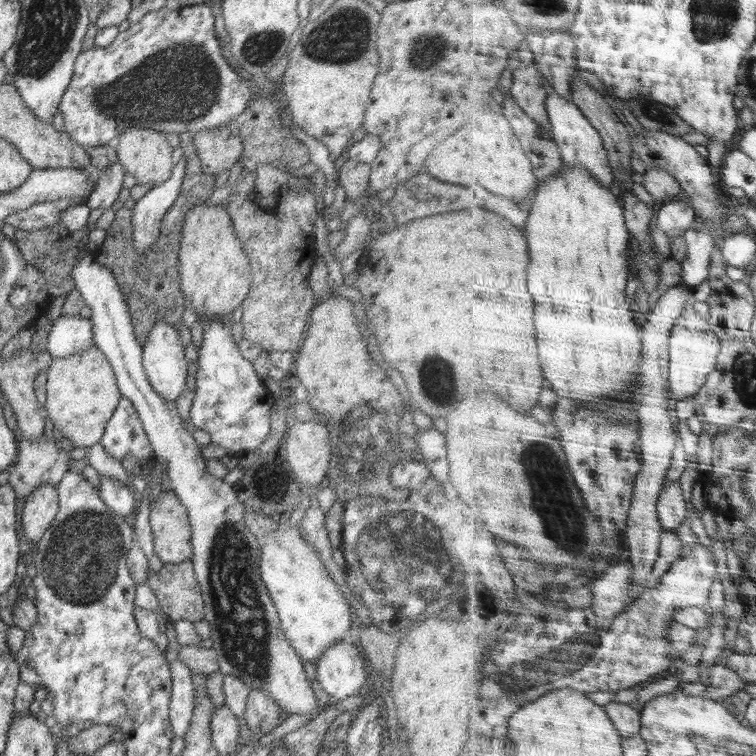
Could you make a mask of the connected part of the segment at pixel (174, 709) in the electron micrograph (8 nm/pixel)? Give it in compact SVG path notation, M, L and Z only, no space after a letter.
M179 656L169 665L172 679L170 723L175 735L184 736L190 728L195 699L191 670Z

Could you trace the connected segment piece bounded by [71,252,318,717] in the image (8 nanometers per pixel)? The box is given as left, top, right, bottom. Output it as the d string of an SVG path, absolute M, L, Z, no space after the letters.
M89 252L82 257L78 257L71 277L74 290L80 294L85 303L91 308L90 320L92 321L94 346L104 353L108 362L113 368L117 387L122 397L127 398L136 409L140 417L143 429L148 435L148 441L152 445L154 458L156 460L166 460L168 463L167 472L170 480L170 490L176 493L180 503L186 508L188 521L190 521L192 545L193 571L198 582L201 596L203 598L204 619L212 629L212 649L216 651L219 671L223 675L232 675L240 678L249 688L267 690L267 693L275 700L275 704L285 708L291 714L314 713L317 698L312 690L310 681L306 677L304 666L294 647L288 642L284 631L281 629L277 608L272 602L268 590L262 583L259 573L259 562L262 554L262 540L258 539L252 531L246 527L244 519L244 506L238 502L233 486L226 484L219 475L211 475L208 472L208 464L204 462L203 454L189 431L185 426L175 401L162 398L150 384L143 367L143 345L136 340L135 328L133 325L133 311L126 304L121 293L116 277L111 269L100 266Z

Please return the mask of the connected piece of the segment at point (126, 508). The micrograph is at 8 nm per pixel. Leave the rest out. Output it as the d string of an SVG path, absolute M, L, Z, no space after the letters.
M101 476L99 497L115 514L131 520L138 506L138 495L122 482Z

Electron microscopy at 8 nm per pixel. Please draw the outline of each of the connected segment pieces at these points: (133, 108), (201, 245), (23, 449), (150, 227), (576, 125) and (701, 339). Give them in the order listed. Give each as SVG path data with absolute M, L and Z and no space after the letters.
M207 2L182 7L178 11L163 7L158 11L148 12L141 19L138 24L131 24L128 30L120 32L109 48L93 47L90 50L84 50L75 60L74 74L60 102L58 112L62 113L64 117L63 131L67 132L70 138L75 140L80 146L88 148L90 146L106 145L123 130L134 127L152 129L161 133L173 133L175 139L180 133L189 132L194 134L194 132L199 130L218 128L234 119L238 120L254 100L255 90L252 83L238 76L234 69L226 63L222 53L220 53L220 40L216 37L215 19Z
M208 202L200 203L185 214L179 261L181 289L188 303L192 305L195 313L202 320L205 318L220 319L222 316L232 314L234 310L240 308L249 293L252 275L248 257L244 254L240 242L238 242L226 203L214 206L208 205Z
M45 435L38 442L36 440L34 442L20 440L17 457L15 466L10 472L9 484L12 486L15 499L18 502L26 500L26 497L34 492L38 486L50 484L50 486L56 487L62 481L64 474L70 470L68 466L69 454L59 446L59 443L55 443L55 440Z
M182 157L162 184L154 185L135 201L131 223L134 249L139 256L143 256L146 249L158 240L164 215L181 193L186 167L187 160Z
M556 90L548 98L547 108L553 126L554 139L561 147L566 164L573 167L588 167L593 175L605 186L610 188L614 184L615 172L609 157L608 149L601 132L592 124L592 121L580 110L578 104L564 98Z
M693 297L678 318L671 336L671 373L669 376L673 396L678 400L688 397L696 397L701 388L709 381L709 376L717 370L719 357L721 356L722 341L717 331L709 320L704 320L696 308Z

